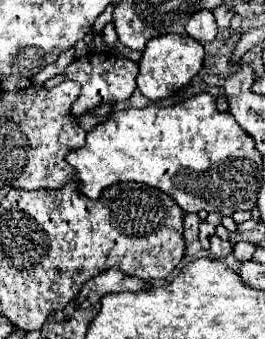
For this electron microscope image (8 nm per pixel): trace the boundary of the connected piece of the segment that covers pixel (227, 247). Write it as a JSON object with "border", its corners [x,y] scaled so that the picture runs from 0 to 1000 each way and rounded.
{"border":[[[811,690],[789,702],[789,714],[796,714],[796,726],[789,726],[789,749],[796,749],[804,761],[849,761],[849,755],[872,743],[872,720],[864,720],[857,708],[811,696]]]}

